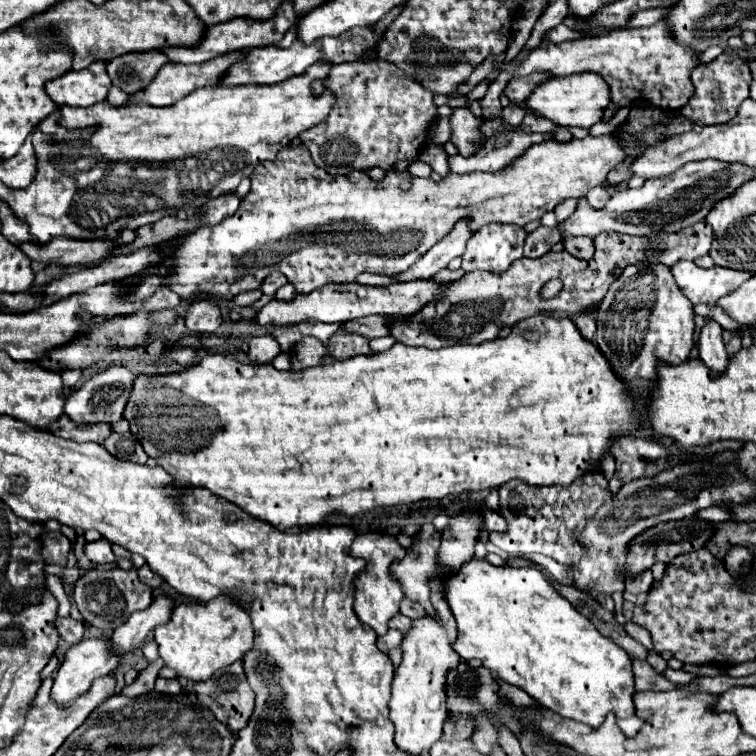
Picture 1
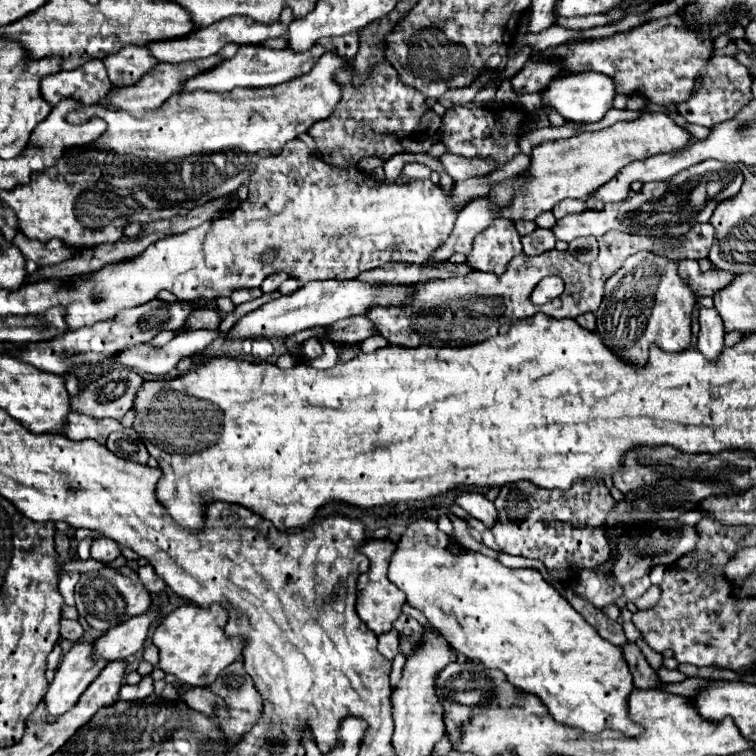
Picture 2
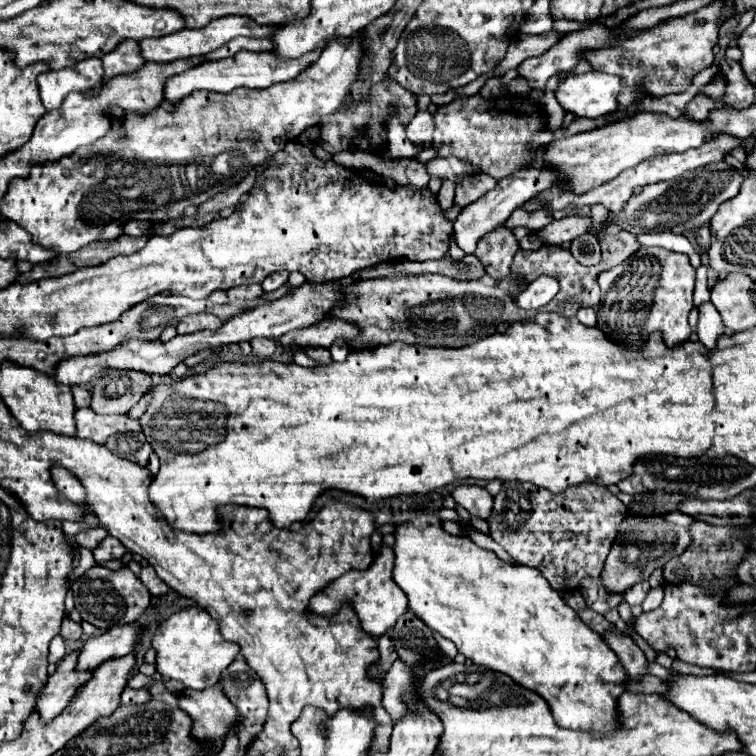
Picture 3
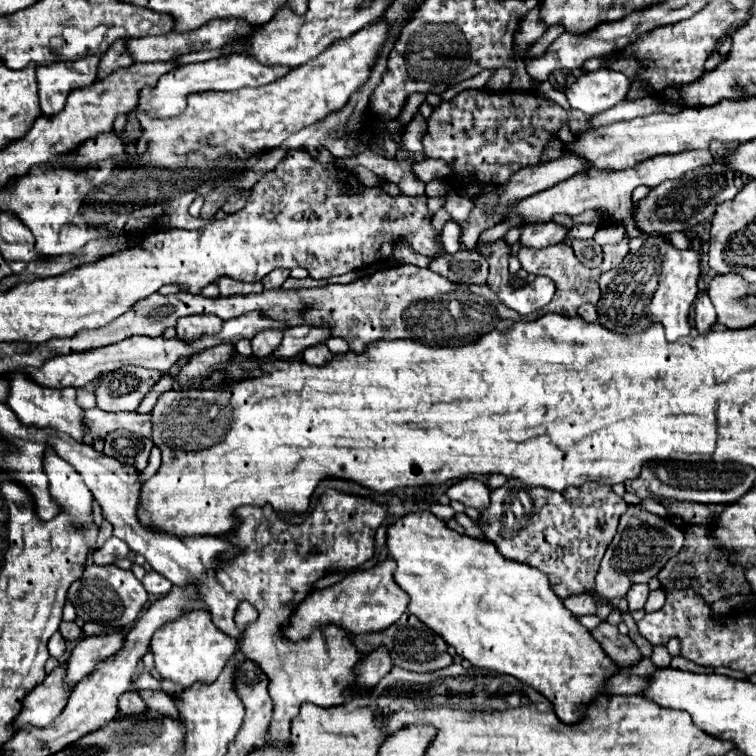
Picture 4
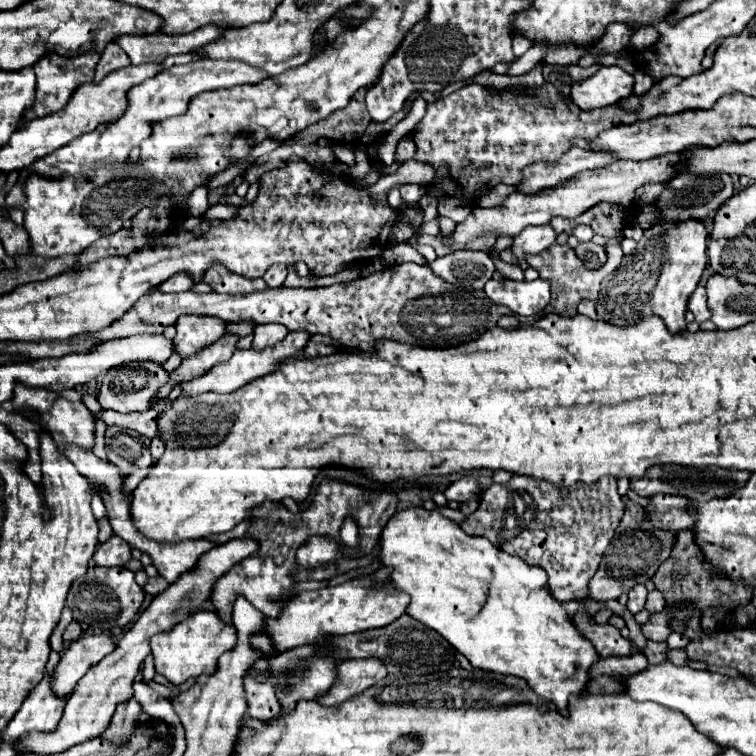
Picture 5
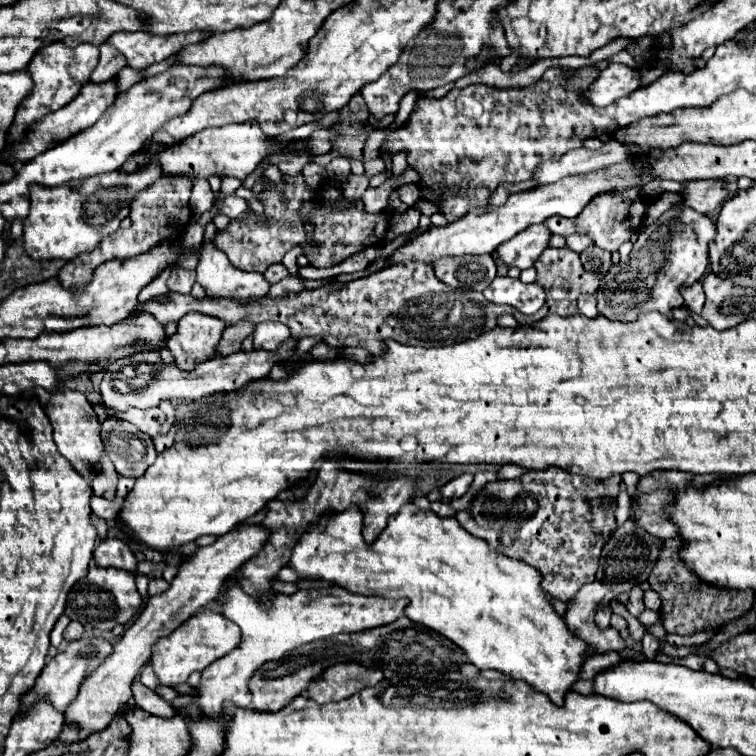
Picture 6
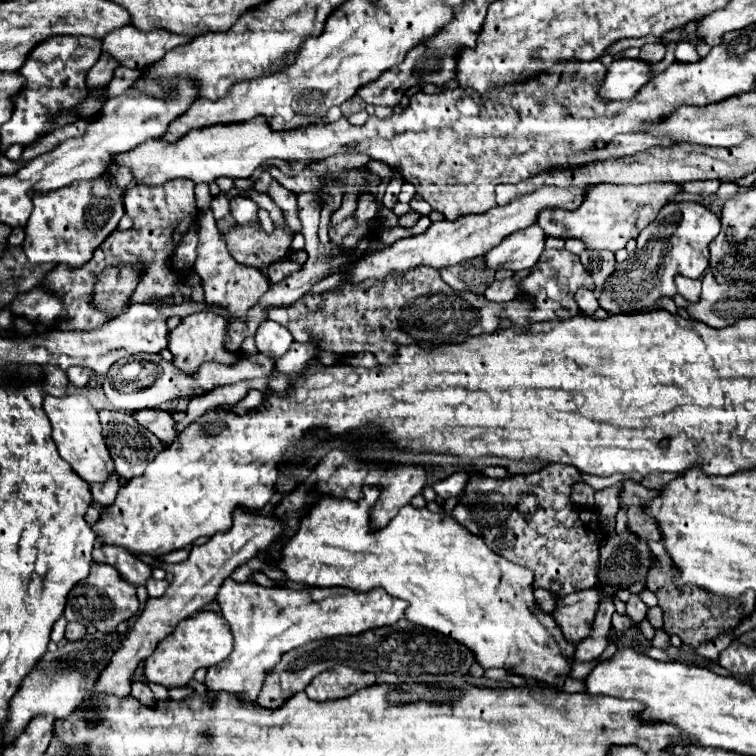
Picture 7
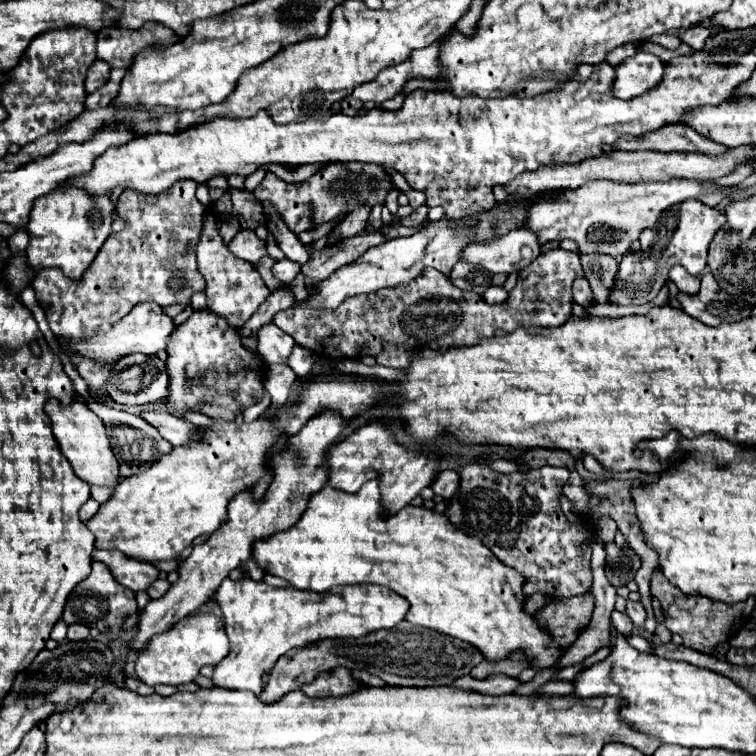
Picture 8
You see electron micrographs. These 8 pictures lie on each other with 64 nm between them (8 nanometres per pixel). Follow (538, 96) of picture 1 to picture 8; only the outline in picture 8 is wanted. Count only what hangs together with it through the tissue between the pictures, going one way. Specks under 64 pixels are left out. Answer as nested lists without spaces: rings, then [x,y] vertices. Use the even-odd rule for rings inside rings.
[[[644,52],[622,60],[614,70],[616,76],[612,84],[612,94],[620,100],[630,100],[648,92],[664,76],[664,64],[660,64],[660,58]]]

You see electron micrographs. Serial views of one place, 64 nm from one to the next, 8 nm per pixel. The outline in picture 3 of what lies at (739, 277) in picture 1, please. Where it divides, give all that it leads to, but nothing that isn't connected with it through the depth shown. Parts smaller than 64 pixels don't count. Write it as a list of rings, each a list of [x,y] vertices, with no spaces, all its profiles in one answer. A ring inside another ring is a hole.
[[[656,232],[653,234],[639,234],[637,240],[641,247],[659,246],[669,251],[685,253],[689,256],[690,264],[694,268],[701,265],[701,255],[683,235],[672,232]]]

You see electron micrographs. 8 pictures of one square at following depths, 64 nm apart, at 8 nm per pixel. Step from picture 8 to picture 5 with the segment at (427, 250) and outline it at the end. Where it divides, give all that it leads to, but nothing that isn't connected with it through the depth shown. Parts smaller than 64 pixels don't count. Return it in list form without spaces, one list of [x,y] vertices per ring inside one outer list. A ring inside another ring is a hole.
[[[664,154],[660,158],[650,158],[644,162],[630,162],[630,160],[618,160],[612,162],[606,168],[596,168],[596,170],[588,170],[588,172],[578,172],[576,176],[556,184],[554,188],[546,188],[540,190],[536,194],[510,194],[500,206],[496,208],[474,208],[472,214],[456,226],[454,232],[454,244],[468,244],[472,240],[476,240],[480,234],[484,232],[496,232],[498,236],[508,234],[508,236],[516,236],[520,234],[526,226],[540,226],[540,224],[548,224],[550,218],[554,216],[562,216],[562,218],[576,218],[580,214],[584,214],[588,208],[608,202],[620,208],[630,208],[632,206],[632,198],[636,188],[640,188],[642,184],[658,184],[658,182],[668,182],[670,178],[680,174],[680,158],[678,154]]]

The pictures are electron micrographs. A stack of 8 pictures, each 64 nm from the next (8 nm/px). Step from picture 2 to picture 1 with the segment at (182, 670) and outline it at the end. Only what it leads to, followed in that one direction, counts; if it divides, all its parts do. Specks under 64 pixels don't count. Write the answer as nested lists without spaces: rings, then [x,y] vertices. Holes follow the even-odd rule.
[[[216,596],[216,600],[210,600],[208,604],[188,602],[176,606],[172,620],[156,626],[154,640],[160,646],[160,658],[166,662],[166,666],[174,668],[178,676],[200,682],[208,680],[216,670],[240,660],[244,652],[252,648],[254,628],[248,620],[248,612],[244,612],[234,598]]]

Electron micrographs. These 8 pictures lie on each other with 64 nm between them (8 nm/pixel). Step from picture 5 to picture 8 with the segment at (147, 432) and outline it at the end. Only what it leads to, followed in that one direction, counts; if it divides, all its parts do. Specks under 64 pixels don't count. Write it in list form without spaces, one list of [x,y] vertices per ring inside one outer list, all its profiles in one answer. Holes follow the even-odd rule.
[[[164,408],[144,410],[144,412],[140,412],[140,416],[144,420],[148,420],[148,424],[156,426],[160,436],[164,440],[168,440],[172,446],[184,446],[184,444],[188,444],[188,440],[194,440],[194,436],[198,436],[190,422],[184,422],[182,418],[170,414]]]

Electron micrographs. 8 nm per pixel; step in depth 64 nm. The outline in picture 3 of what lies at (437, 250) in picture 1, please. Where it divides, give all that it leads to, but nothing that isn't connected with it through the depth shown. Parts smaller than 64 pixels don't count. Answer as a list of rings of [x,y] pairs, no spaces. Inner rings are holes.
[[[524,168],[524,170],[516,170],[512,176],[500,180],[496,184],[496,188],[492,188],[490,192],[486,192],[484,196],[480,196],[476,202],[468,204],[456,218],[454,222],[454,242],[466,252],[472,254],[476,250],[476,242],[490,230],[494,230],[498,224],[502,224],[504,220],[508,220],[508,216],[522,206],[526,200],[532,200],[532,196],[544,192],[546,188],[552,186],[552,180],[556,180],[556,176],[550,170],[540,170],[540,168]]]

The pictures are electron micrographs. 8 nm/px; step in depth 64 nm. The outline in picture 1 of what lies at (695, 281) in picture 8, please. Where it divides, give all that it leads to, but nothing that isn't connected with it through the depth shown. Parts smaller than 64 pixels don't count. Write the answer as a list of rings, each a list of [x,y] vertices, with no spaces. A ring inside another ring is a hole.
[[[708,320],[700,332],[698,340],[698,350],[700,350],[700,360],[708,366],[712,376],[722,376],[724,368],[728,366],[728,352],[722,342],[722,328],[718,322]]]

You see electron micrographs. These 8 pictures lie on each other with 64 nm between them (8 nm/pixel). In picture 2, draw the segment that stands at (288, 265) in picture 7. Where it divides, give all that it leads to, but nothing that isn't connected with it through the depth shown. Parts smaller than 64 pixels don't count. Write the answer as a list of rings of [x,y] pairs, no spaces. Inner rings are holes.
[[[278,272],[278,274],[272,274],[272,276],[268,276],[264,282],[262,282],[262,292],[266,292],[266,294],[270,294],[270,292],[274,292],[274,290],[278,290],[278,286],[286,280],[288,276],[284,274],[284,272]]]

